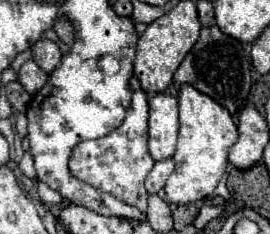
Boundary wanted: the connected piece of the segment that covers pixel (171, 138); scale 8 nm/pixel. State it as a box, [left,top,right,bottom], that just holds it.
[149,94,179,160]

